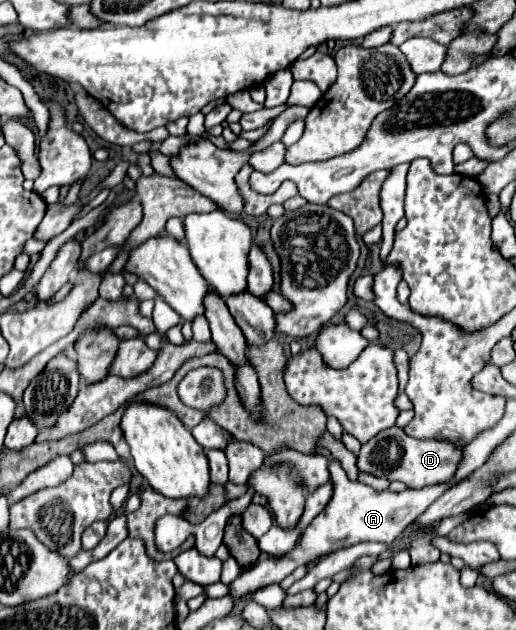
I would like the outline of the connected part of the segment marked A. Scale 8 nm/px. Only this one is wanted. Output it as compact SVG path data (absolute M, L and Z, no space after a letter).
M330 462L330 480L334 486L334 494L326 508L312 520L312 524L304 530L300 536L300 542L296 548L280 558L264 558L258 560L252 568L246 568L232 584L230 590L234 596L242 596L244 592L262 588L266 584L278 584L282 582L290 572L294 572L302 564L314 562L320 556L328 556L328 552L336 552L336 548L348 548L348 544L358 542L384 542L392 546L398 536L412 524L434 500L438 500L446 490L450 490L456 484L432 484L424 488L406 488L402 492L376 492L370 486L364 486L360 482L350 482L340 468L338 462Z

